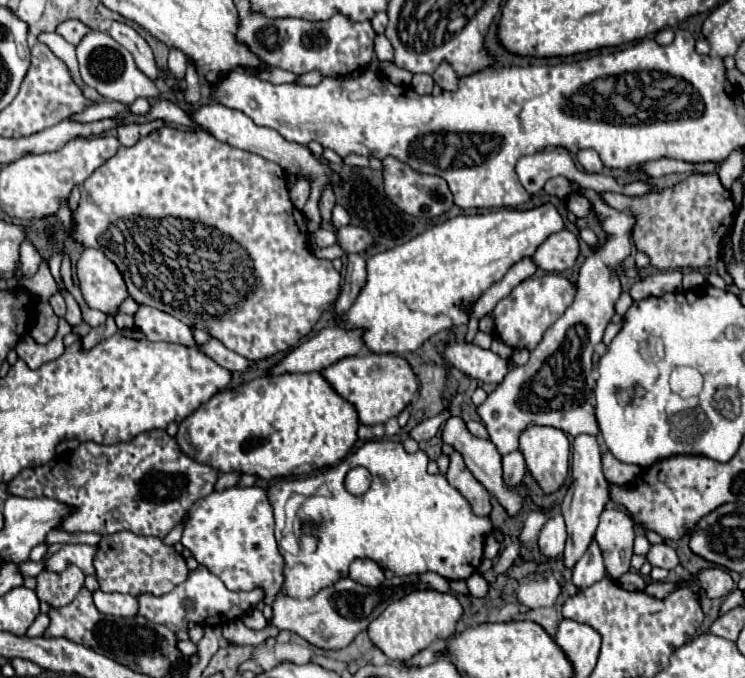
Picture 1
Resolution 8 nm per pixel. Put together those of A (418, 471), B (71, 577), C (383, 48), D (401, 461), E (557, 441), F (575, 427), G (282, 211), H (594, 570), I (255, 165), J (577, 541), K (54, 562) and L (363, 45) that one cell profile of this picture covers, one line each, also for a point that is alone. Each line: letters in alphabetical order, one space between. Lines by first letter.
A D
B
C
E
F
G I
H
J
K
L

